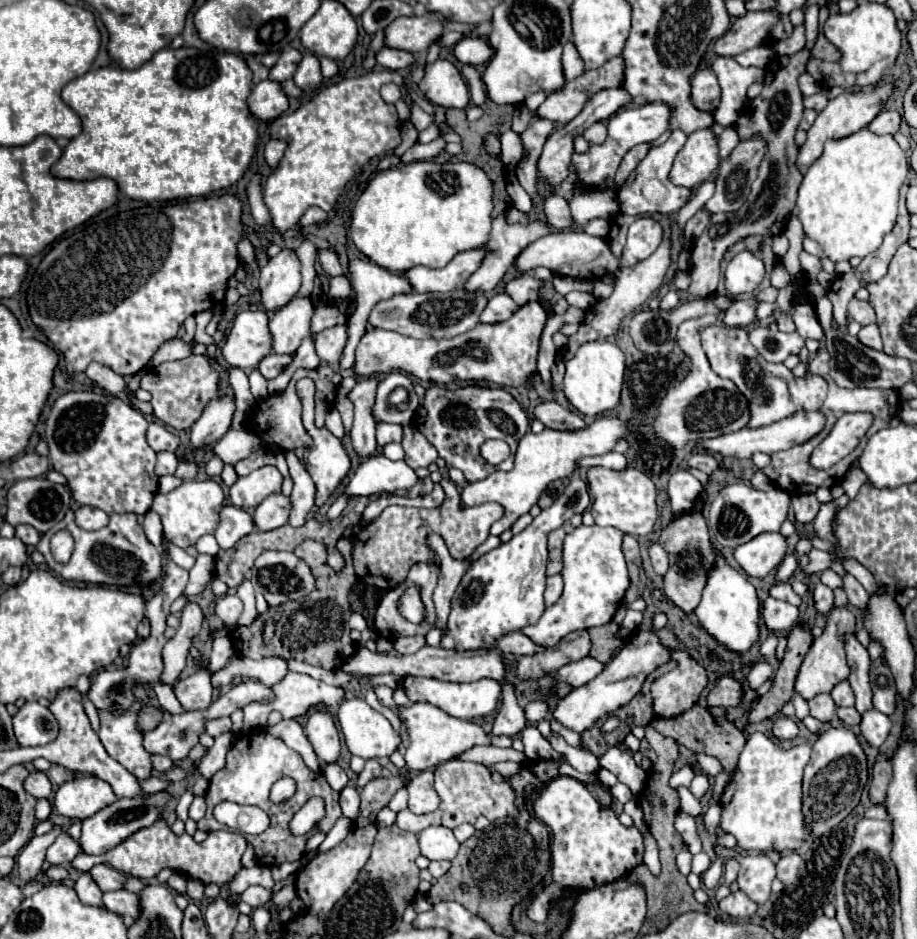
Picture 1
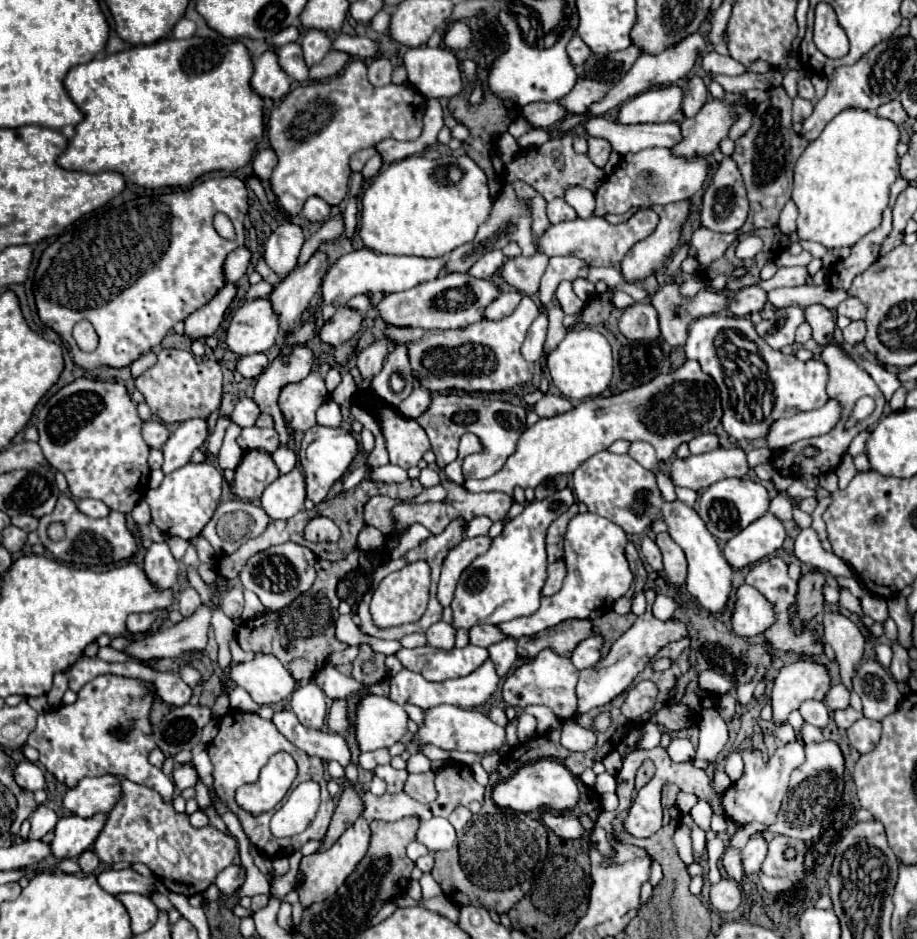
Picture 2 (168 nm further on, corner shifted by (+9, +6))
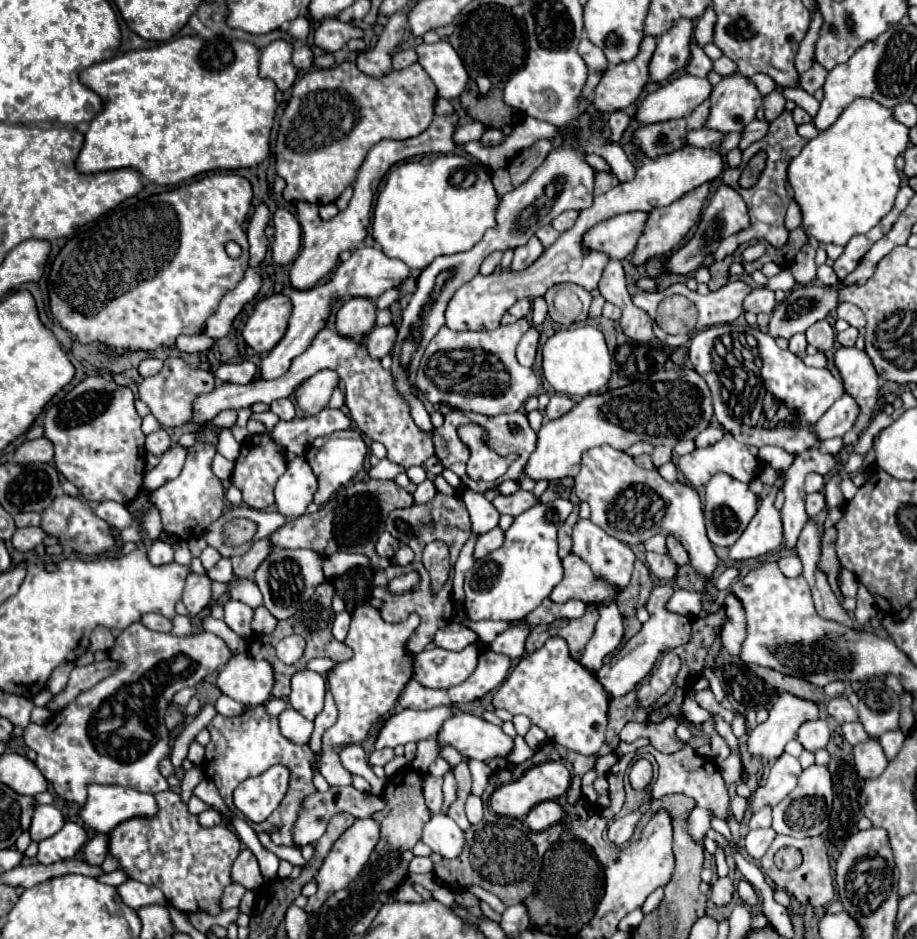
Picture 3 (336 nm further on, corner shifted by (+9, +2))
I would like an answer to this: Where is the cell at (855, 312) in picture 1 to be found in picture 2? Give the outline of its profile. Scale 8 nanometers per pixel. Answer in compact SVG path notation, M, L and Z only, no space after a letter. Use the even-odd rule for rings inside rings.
M847 298L837 306L837 314L843 314L851 320L863 320L865 318L865 306L857 298Z

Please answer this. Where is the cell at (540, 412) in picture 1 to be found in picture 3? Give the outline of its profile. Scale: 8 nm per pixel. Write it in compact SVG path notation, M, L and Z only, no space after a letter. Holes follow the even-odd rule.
M553 394L553 396L551 396L551 402L549 402L547 410L545 410L545 414L547 414L549 420L561 418L563 414L567 414L567 412L573 408L573 404L575 404L575 402L573 402L569 396L565 396L565 394Z

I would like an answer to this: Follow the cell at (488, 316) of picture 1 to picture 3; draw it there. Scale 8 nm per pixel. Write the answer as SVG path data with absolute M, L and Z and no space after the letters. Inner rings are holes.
M523 298L523 300L515 302L515 304L513 304L513 306L511 306L505 314L503 314L501 324L511 324L511 322L517 322L519 318L525 318L529 312L531 312L531 300Z

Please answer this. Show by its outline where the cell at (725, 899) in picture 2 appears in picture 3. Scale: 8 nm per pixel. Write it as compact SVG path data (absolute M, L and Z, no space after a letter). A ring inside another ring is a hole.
M717 878L713 884L711 884L711 900L715 906L727 906L733 902L733 892L735 892L735 886L729 878Z

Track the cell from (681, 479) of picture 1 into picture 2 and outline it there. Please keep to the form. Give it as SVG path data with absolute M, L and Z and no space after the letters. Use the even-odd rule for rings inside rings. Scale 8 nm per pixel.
M731 446L731 448L715 448L713 452L703 452L703 454L691 454L687 458L675 458L673 466L671 466L671 480L675 486L685 486L691 488L695 492L709 488L711 484L715 484L717 480L723 478L743 478L749 472L749 464L747 464L747 456L741 448Z

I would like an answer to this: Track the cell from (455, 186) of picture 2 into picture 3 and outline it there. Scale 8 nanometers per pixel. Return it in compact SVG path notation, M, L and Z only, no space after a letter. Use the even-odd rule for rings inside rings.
M443 154L429 164L421 162L401 162L393 166L387 174L385 186L377 196L373 208L373 240L381 246L383 254L389 258L403 260L413 270L427 268L437 256L457 254L473 248L485 234L485 230L493 228L495 222L495 208L497 208L497 192L491 184L489 174L485 168L463 156Z

